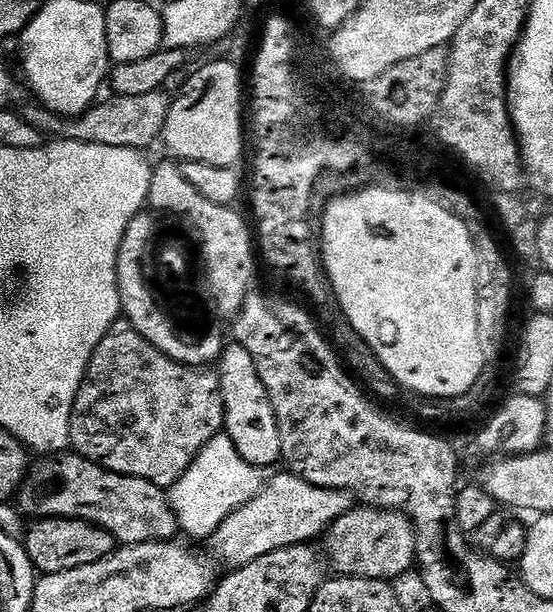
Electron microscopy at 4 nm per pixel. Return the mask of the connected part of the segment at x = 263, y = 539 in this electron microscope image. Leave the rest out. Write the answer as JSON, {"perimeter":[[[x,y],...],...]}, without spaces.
{"perimeter":[[[293,474],[285,475],[286,476],[271,475],[269,479],[267,479],[266,486],[261,492],[255,494],[243,508],[235,510],[234,513],[226,518],[222,525],[209,536],[209,555],[213,557],[219,565],[227,564],[225,567],[230,570],[242,568],[248,562],[252,562],[264,554],[272,554],[272,550],[280,550],[288,546],[309,544],[317,541],[317,536],[319,539],[334,521],[341,518],[345,512],[350,511],[352,500],[347,493],[336,488],[318,488],[315,484],[309,484],[308,481],[301,480],[299,476]]]}

